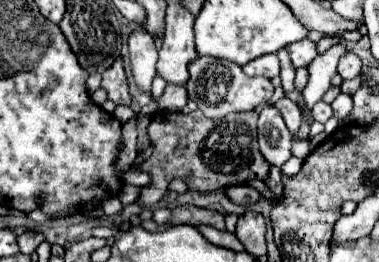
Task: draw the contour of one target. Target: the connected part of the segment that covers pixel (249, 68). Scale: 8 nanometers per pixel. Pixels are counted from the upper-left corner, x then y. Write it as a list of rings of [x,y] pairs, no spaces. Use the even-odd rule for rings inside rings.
[[[265,54],[257,60],[251,60],[249,64],[243,66],[243,70],[249,76],[267,76],[267,78],[275,78],[279,76],[279,60],[275,54]]]

